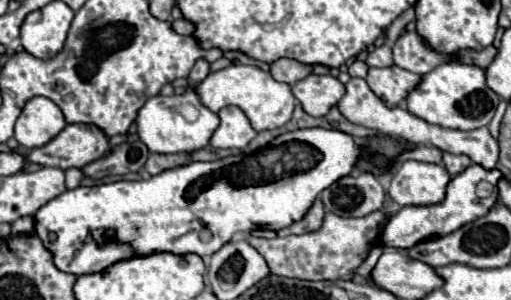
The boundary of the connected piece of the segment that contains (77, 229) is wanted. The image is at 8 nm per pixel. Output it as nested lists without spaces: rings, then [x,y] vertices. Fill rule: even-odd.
[[[297,129],[283,133],[273,139],[265,149],[253,155],[231,155],[217,161],[191,161],[167,169],[151,179],[143,181],[115,181],[93,187],[75,187],[59,197],[45,203],[35,215],[35,233],[47,249],[53,251],[53,263],[57,269],[73,275],[87,275],[103,271],[119,261],[131,257],[145,257],[151,253],[197,253],[201,257],[213,255],[239,233],[249,233],[255,229],[279,231],[299,219],[309,211],[315,197],[327,189],[335,179],[349,175],[359,159],[361,151],[353,139],[341,131],[333,129]],[[215,175],[213,183],[209,177]],[[201,229],[209,229],[213,237],[203,243],[199,239]],[[47,233],[57,233],[57,243],[49,243]]]

